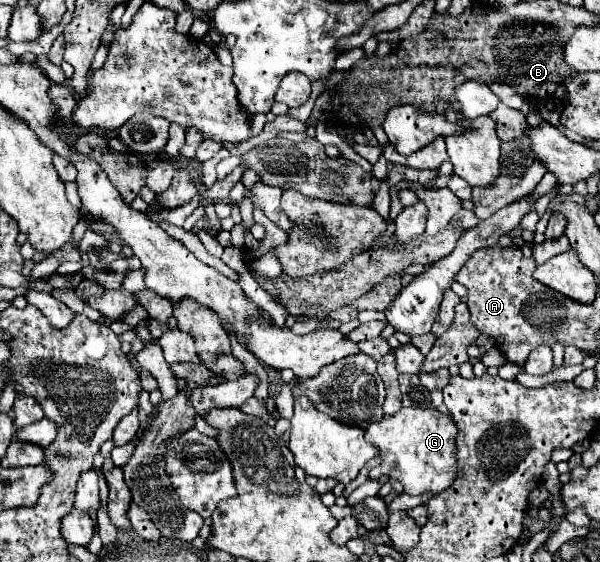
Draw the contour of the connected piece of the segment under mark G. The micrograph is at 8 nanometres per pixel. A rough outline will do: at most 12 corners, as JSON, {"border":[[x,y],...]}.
{"border":[[401,408],[365,430],[411,496],[455,480],[451,416]]}

